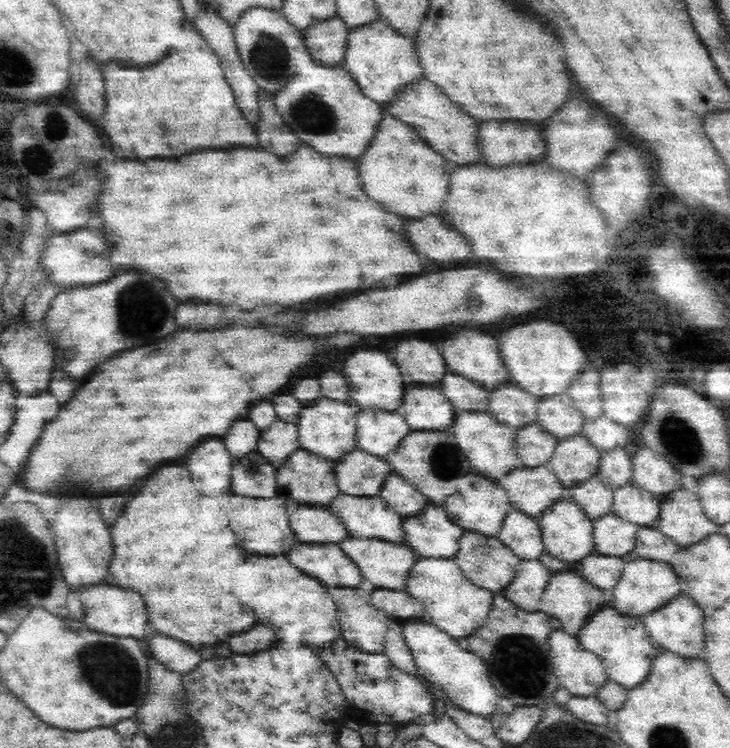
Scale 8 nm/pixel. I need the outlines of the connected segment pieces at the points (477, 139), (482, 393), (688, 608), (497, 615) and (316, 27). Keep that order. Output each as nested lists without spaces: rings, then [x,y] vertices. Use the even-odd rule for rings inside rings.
[[[422,79],[407,86],[397,101],[384,106],[402,120],[411,122],[420,135],[438,151],[460,165],[484,162],[487,152],[484,148],[480,130],[484,120],[470,114],[457,100],[450,98],[447,92],[430,79]]]
[[[448,372],[438,386],[459,411],[488,412],[488,396],[484,387],[465,379],[456,373]]]
[[[681,592],[665,607],[660,607],[658,611],[652,611],[643,620],[643,624],[655,645],[660,645],[680,656],[698,657],[699,652],[703,651],[705,647],[705,616],[702,614],[705,611],[696,606],[695,600]]]
[[[493,593],[491,608],[486,624],[464,638],[462,644],[482,659],[500,697],[512,698],[525,707],[542,704],[561,687],[551,667],[549,643],[552,632],[563,630],[561,621],[540,610],[520,608],[503,593]]]
[[[340,16],[306,27],[305,37],[312,57],[321,65],[344,67],[351,32],[352,28]]]

